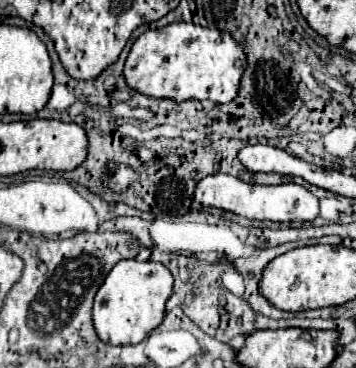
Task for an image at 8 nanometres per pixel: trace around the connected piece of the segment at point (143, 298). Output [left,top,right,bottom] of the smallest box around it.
[93,260,173,346]

